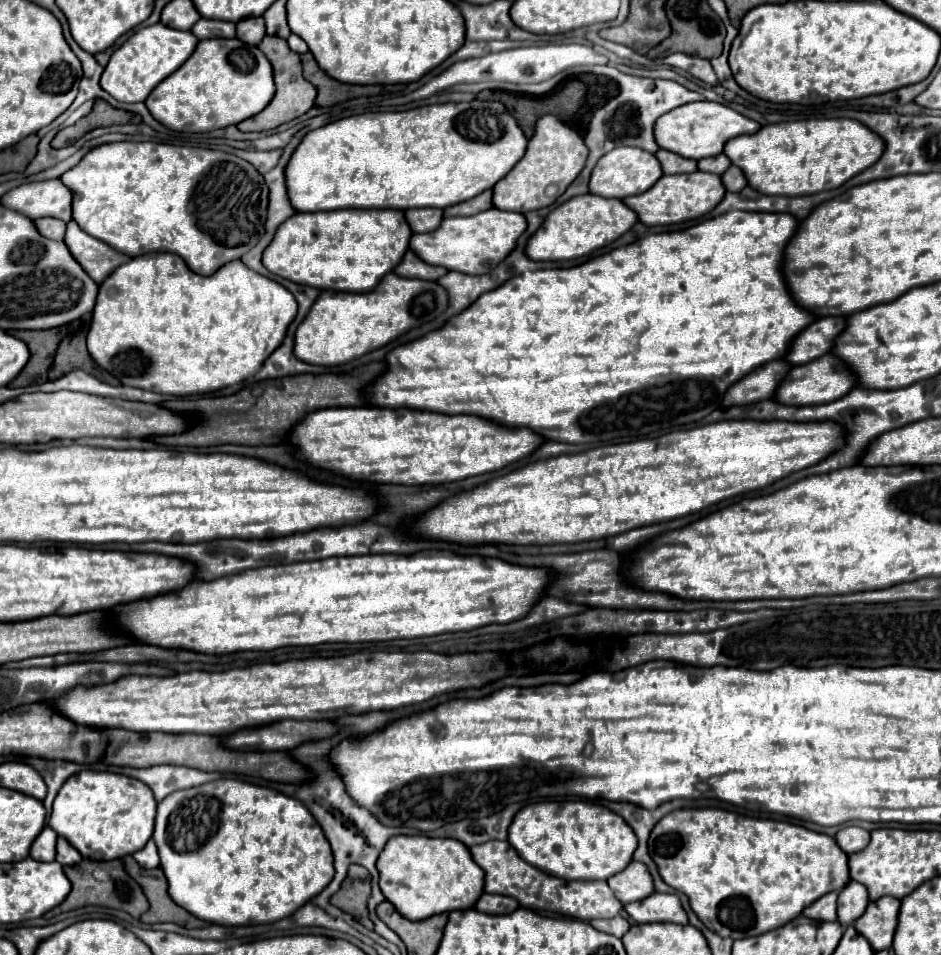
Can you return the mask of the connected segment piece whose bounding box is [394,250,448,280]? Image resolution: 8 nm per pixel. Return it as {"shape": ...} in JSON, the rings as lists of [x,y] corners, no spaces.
{"shape":[[[408,250],[406,256],[402,258],[402,262],[398,264],[398,268],[394,268],[394,272],[396,272],[398,276],[406,276],[406,278],[440,280],[448,270],[446,270],[446,268],[438,268],[438,266],[428,266],[428,264],[422,262],[412,250]]]}

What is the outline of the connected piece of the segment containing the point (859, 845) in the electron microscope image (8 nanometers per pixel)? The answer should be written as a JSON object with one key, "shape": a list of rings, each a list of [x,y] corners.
{"shape":[[[846,826],[846,828],[840,828],[834,838],[836,838],[836,844],[846,854],[854,854],[854,852],[860,852],[862,848],[866,848],[866,844],[870,842],[870,832],[864,828],[858,828],[858,826]]]}

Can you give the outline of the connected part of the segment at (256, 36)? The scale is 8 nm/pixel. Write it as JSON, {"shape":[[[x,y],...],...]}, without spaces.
{"shape":[[[246,18],[236,24],[236,38],[246,44],[260,44],[262,36],[266,34],[264,18]]]}

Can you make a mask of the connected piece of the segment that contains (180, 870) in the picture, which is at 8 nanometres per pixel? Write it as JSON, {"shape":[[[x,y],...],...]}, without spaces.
{"shape":[[[222,778],[216,782],[208,782],[196,788],[188,788],[188,790],[176,790],[170,796],[166,796],[160,804],[158,804],[158,814],[156,814],[156,830],[154,830],[154,842],[158,846],[160,852],[160,868],[166,874],[168,880],[168,894],[170,898],[186,908],[190,914],[206,920],[206,922],[214,922],[220,926],[248,926],[248,924],[272,924],[278,922],[282,918],[292,916],[298,908],[302,908],[304,904],[308,904],[314,896],[318,896],[334,878],[334,856],[332,856],[332,848],[330,842],[326,840],[320,824],[314,820],[314,816],[310,816],[308,808],[296,800],[290,798],[278,790],[266,788],[266,786],[256,786],[256,784],[248,784],[244,780],[236,780],[236,778]]]}

